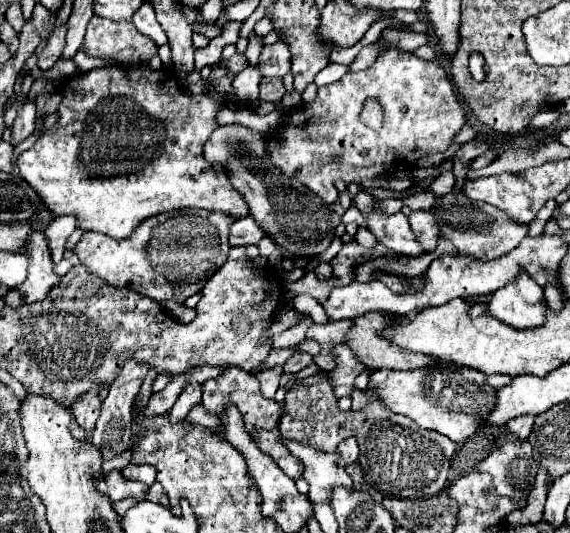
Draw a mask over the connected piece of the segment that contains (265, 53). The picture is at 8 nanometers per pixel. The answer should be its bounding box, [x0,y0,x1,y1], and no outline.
[256,43,291,77]

